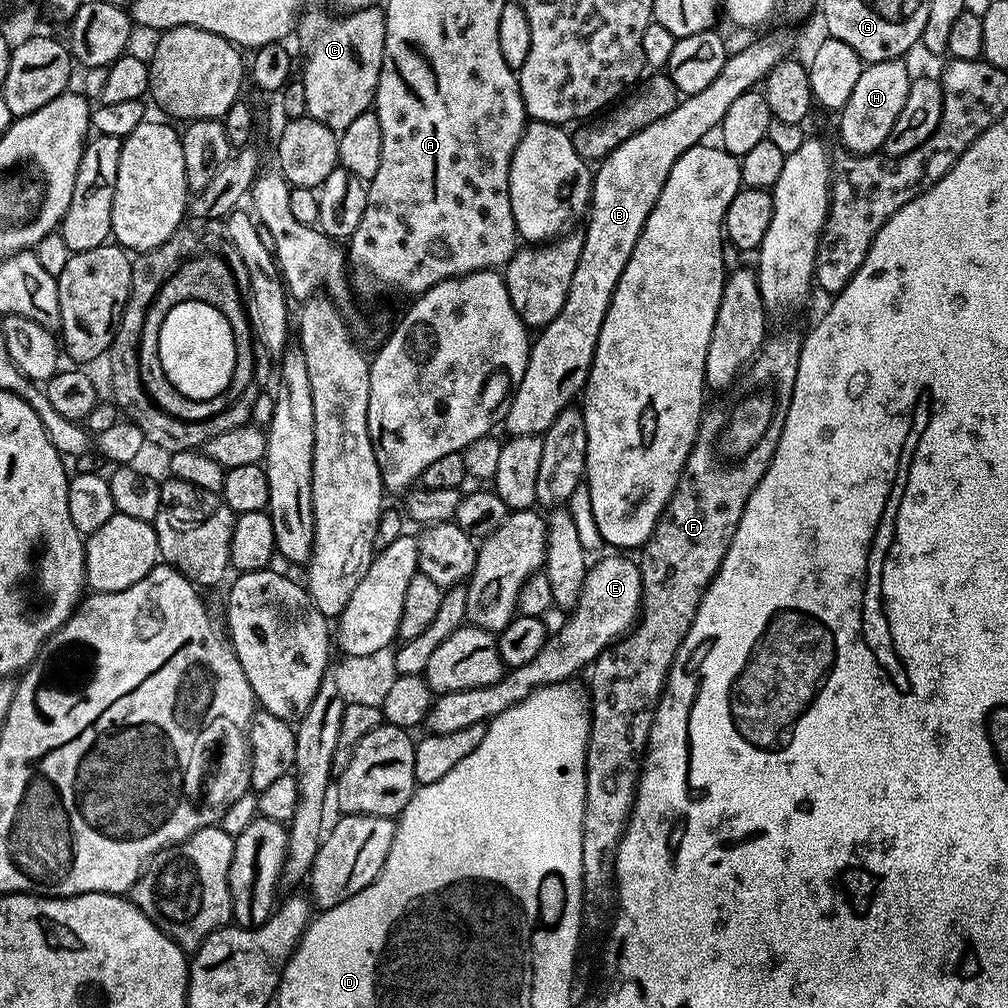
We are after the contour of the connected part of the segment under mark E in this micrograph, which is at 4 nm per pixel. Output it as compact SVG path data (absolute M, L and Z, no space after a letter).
M601 555L601 560L589 567L576 607L567 613L565 620L568 621L549 635L542 650L538 650L538 654L534 654L526 666L508 668L493 685L437 695L423 727L428 728L427 731L433 736L441 736L493 720L502 714L502 710L510 710L510 706L522 702L522 698L542 686L571 681L572 675L583 668L585 671L586 666L602 654L602 650L611 648L617 640L627 636L639 621L640 603L644 597L640 565L633 557L632 560L628 557L631 555L612 555L616 556Z

